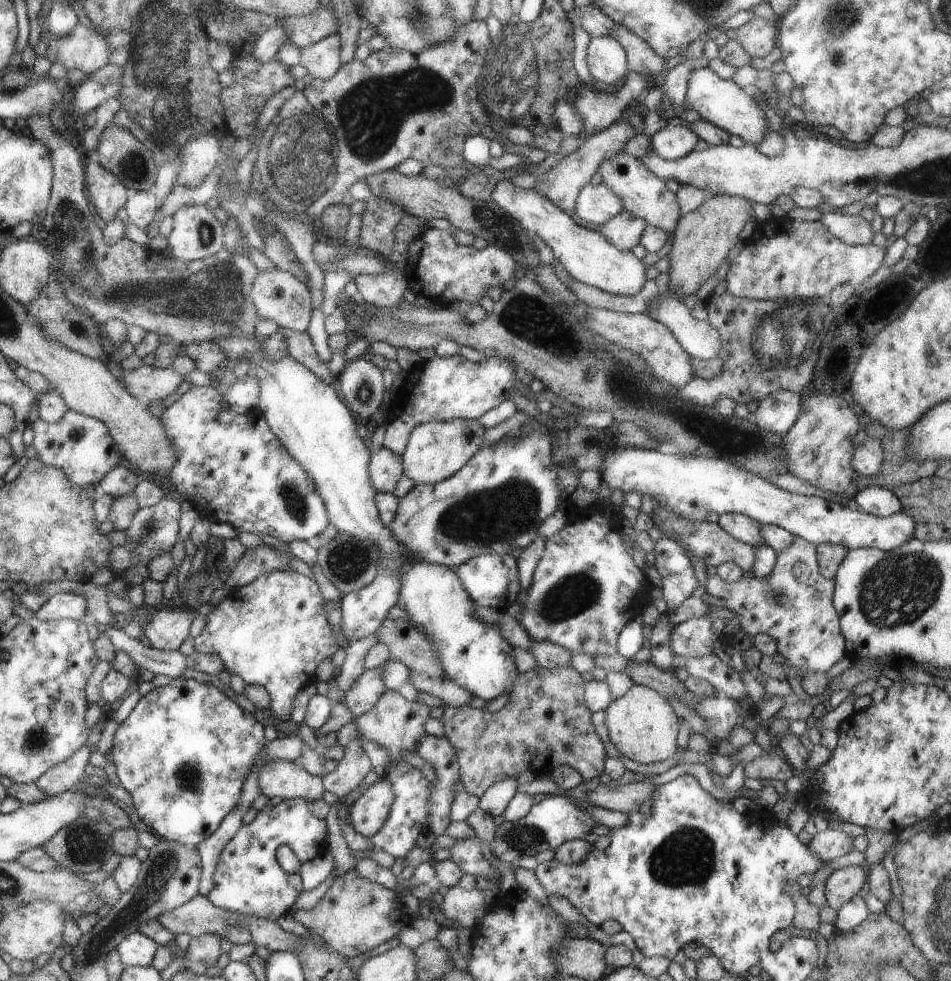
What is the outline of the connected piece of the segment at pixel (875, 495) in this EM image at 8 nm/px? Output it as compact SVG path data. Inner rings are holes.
M866 487L858 490L852 499L860 511L877 517L889 517L903 510L893 491L882 487Z

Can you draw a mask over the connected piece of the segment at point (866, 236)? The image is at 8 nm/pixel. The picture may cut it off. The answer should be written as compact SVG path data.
M841 212L824 213L820 221L832 236L846 244L867 245L872 243L874 232L870 221L860 215L848 215Z

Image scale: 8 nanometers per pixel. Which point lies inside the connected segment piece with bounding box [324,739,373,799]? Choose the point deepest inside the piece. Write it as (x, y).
(352, 769)

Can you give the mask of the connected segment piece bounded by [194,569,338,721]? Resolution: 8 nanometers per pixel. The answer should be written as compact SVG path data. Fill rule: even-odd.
M280 569L270 571L267 573L260 573L252 582L245 584L243 587L236 589L235 591L230 590L229 595L220 602L218 605L214 605L212 610L208 612L206 617L206 629L204 629L198 636L194 637L195 650L198 652L205 652L206 654L216 654L220 660L224 663L224 666L230 672L230 674L236 674L244 680L246 685L260 685L266 688L271 698L271 710L274 716L280 721L286 721L292 719L290 712L293 712L294 707L294 696L297 696L302 686L311 684L310 678L314 676L318 664L332 656L338 650L338 642L336 642L336 635L334 634L332 625L328 620L325 613L325 600L320 592L318 583L308 576L304 576L298 572L290 572L290 569Z

